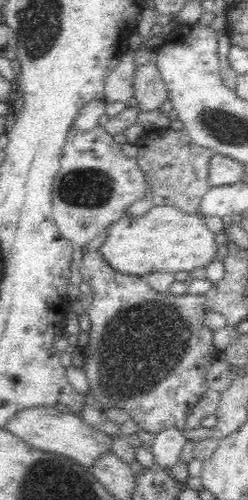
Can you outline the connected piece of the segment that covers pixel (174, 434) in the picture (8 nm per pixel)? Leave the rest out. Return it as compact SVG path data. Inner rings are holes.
M164 427L158 435L156 435L156 441L154 445L150 447L154 459L156 459L156 465L160 469L172 469L180 459L180 453L182 453L182 447L188 439L184 437L184 431L176 429L176 427Z

